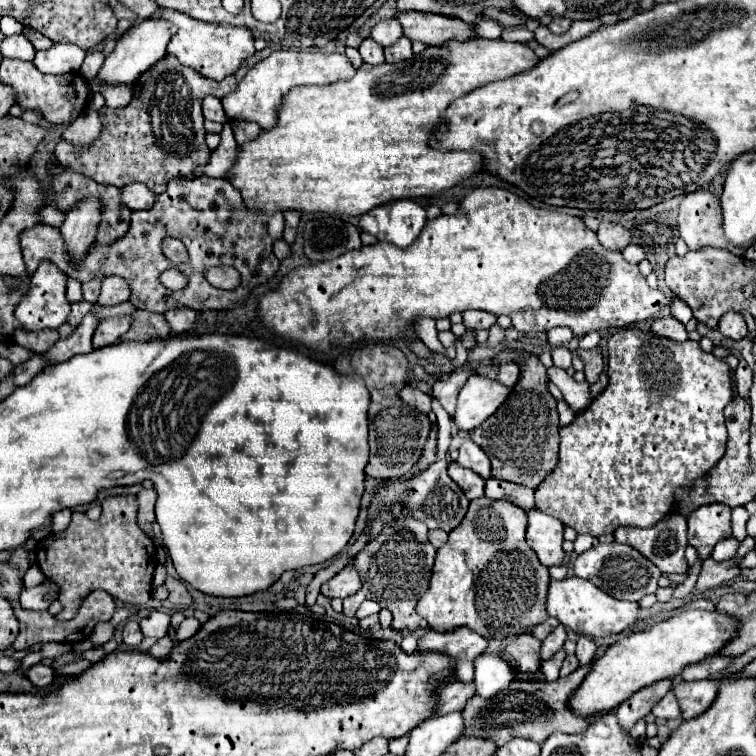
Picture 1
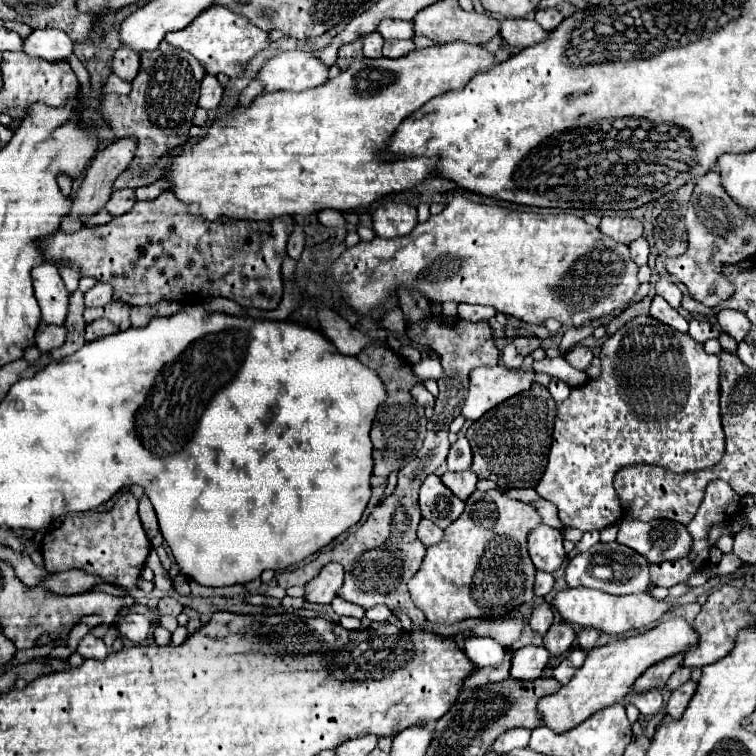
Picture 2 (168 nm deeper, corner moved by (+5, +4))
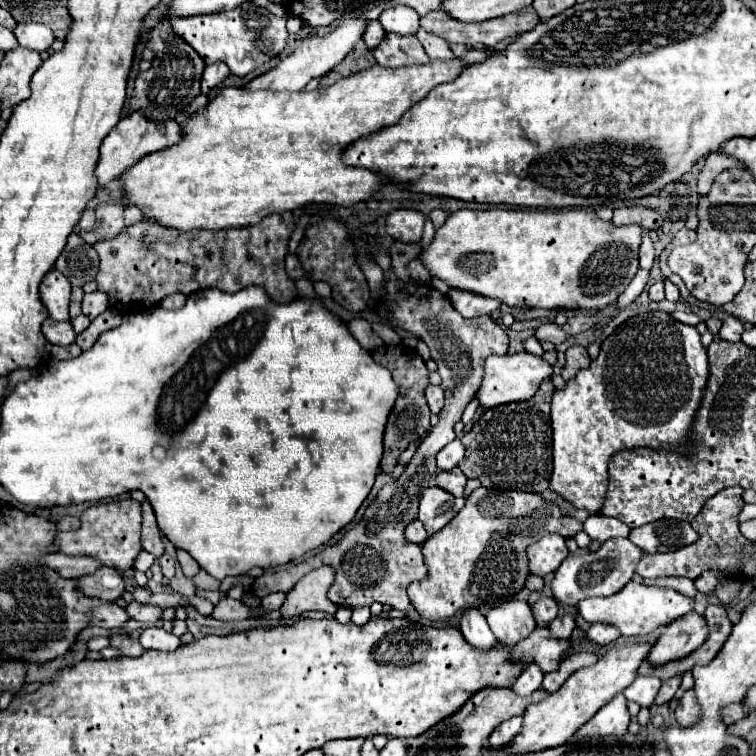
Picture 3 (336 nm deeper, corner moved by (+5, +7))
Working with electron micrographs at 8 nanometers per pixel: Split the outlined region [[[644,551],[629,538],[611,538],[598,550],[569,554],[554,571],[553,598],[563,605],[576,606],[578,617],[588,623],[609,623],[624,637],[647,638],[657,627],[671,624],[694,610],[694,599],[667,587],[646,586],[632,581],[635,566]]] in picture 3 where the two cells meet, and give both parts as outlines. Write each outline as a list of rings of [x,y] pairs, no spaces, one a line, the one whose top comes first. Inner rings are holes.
[[[611,538],[602,543],[598,550],[578,551],[569,554],[554,571],[551,582],[553,598],[563,605],[576,606],[588,597],[607,597],[618,593],[631,581],[635,574],[635,566],[644,551],[629,538]]]
[[[629,581],[621,591],[607,597],[588,597],[576,605],[578,617],[588,623],[609,623],[624,637],[647,638],[657,627],[671,624],[694,610],[694,599],[667,587],[646,586]]]

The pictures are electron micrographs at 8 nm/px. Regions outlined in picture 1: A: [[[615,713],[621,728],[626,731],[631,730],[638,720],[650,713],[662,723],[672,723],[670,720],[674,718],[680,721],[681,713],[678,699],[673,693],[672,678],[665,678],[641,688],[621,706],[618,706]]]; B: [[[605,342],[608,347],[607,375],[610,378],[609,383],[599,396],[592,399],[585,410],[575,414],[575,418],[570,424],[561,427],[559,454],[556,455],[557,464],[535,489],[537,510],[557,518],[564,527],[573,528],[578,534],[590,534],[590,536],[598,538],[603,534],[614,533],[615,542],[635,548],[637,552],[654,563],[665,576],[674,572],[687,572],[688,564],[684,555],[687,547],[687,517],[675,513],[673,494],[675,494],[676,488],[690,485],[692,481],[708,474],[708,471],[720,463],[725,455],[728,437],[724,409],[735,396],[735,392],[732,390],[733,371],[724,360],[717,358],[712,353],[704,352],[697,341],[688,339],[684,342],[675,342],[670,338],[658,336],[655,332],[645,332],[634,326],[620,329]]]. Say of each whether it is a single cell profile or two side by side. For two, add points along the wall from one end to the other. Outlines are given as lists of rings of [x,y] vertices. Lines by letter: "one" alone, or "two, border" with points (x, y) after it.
A: two, border (672, 691), (668, 691), (651, 708), (651, 712)
B: two, border (674, 513), (668, 513), (650, 527), (642, 528), (623, 525), (619, 526), (614, 532)

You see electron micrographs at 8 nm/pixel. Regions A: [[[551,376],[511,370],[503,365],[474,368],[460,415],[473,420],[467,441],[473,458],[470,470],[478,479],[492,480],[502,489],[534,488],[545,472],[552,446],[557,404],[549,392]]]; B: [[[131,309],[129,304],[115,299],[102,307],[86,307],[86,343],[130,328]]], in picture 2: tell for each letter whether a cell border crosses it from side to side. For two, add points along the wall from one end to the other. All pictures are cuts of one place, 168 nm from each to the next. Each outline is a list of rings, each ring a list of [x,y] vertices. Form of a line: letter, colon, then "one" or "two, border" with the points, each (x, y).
A: two, border (547, 387), (534, 381), (523, 391), (519, 391), (504, 399), (473, 421)
B: two, border (86, 323), (98, 317), (106, 317), (120, 330)

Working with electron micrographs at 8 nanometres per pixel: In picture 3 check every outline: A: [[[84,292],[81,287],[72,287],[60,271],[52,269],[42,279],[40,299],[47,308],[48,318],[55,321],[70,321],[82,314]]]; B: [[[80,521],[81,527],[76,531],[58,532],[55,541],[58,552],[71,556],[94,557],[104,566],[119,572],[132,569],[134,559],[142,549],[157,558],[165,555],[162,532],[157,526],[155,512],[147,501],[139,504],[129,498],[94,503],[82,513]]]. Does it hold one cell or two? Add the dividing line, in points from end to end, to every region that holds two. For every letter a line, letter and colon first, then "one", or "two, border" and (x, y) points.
A: two, border (72, 287), (69, 298), (70, 317)
B: two, border (142, 504), (140, 533), (142, 548)

